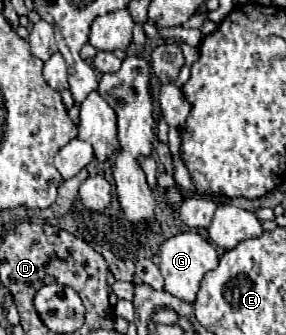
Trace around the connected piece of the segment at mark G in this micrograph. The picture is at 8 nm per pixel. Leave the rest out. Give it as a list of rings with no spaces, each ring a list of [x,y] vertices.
[[[179,233],[171,239],[167,239],[161,245],[159,257],[161,257],[159,269],[165,277],[165,291],[187,303],[193,303],[197,299],[197,291],[201,287],[205,273],[213,271],[219,263],[215,247],[209,241],[205,241],[199,233]]]

